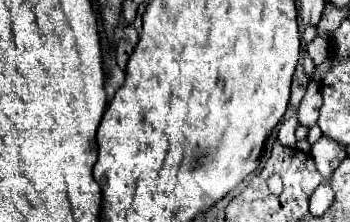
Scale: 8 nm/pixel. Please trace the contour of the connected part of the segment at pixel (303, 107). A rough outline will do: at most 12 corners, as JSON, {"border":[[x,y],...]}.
{"border":[[310,80],[298,108],[298,122],[314,126],[322,106],[320,84]]}

